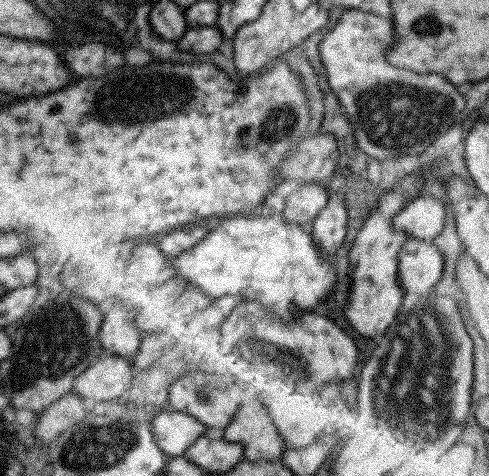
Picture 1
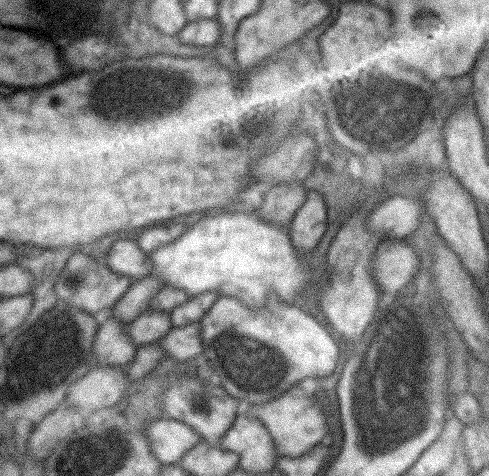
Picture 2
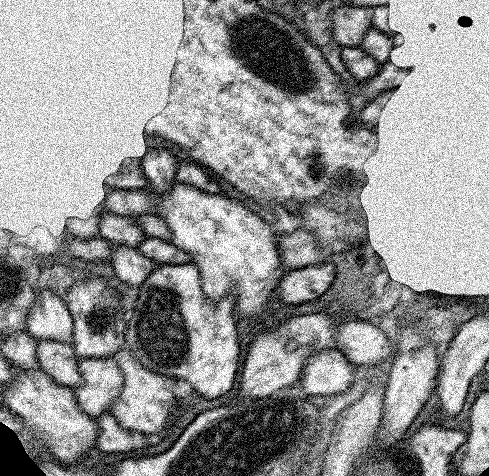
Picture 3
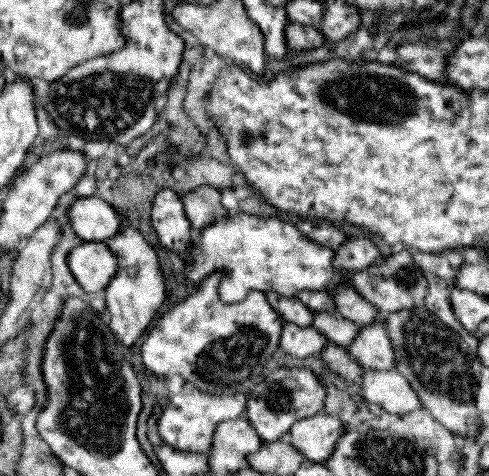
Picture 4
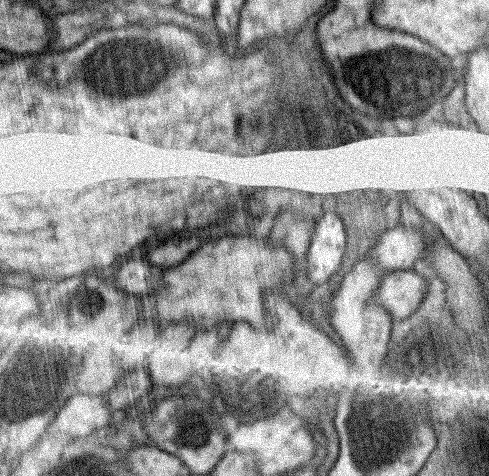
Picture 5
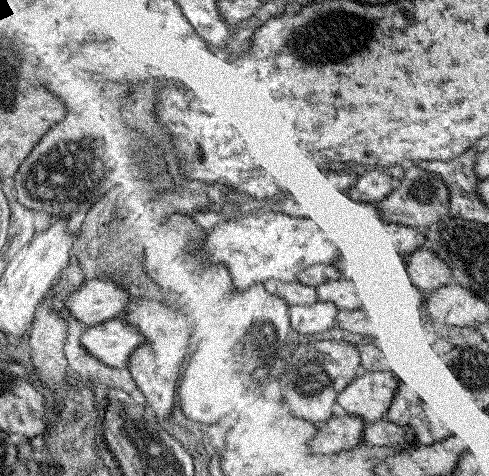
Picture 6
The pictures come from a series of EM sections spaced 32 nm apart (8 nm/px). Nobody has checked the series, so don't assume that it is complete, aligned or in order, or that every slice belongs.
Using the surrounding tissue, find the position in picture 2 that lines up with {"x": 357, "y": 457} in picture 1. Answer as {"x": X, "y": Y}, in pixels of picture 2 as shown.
{"x": 353, "y": 467}

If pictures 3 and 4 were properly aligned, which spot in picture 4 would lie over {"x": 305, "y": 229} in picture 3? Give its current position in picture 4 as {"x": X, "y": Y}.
{"x": 211, "y": 186}

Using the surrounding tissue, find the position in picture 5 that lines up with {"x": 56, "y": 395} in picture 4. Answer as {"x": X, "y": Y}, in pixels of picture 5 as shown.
{"x": 420, "y": 406}

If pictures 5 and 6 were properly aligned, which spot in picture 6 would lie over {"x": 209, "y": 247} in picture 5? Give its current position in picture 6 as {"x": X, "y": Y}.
{"x": 261, "y": 216}

